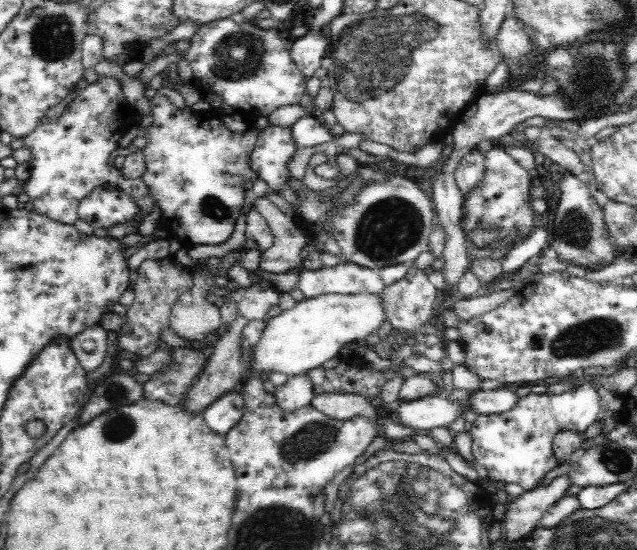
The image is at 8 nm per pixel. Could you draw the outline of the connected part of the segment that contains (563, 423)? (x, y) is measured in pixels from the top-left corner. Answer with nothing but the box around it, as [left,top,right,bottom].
[468,378,600,490]

